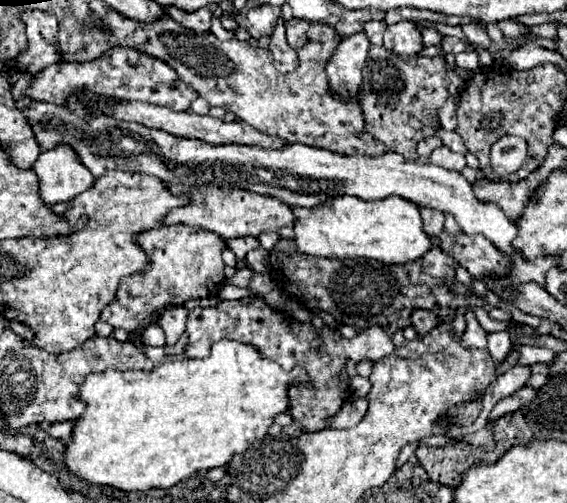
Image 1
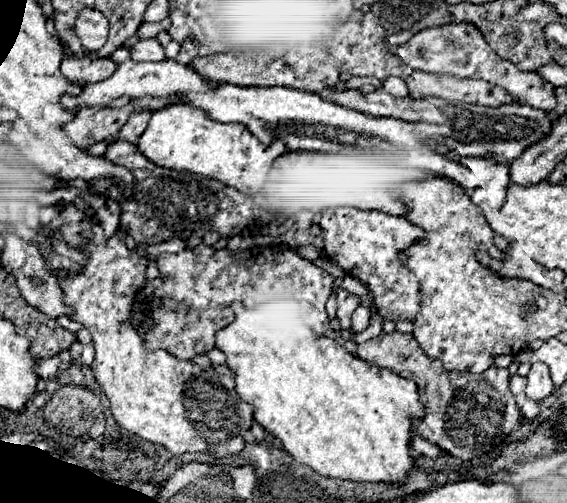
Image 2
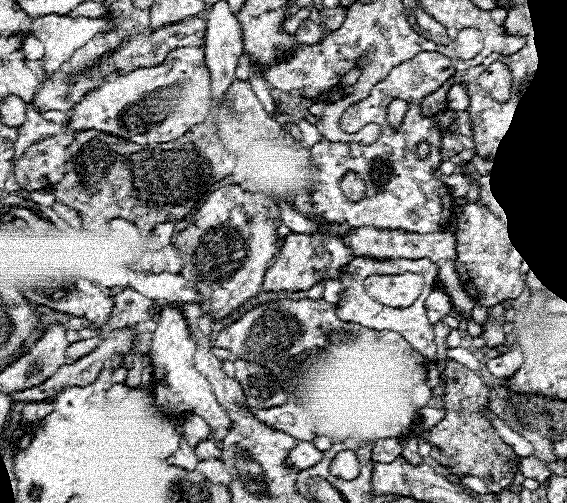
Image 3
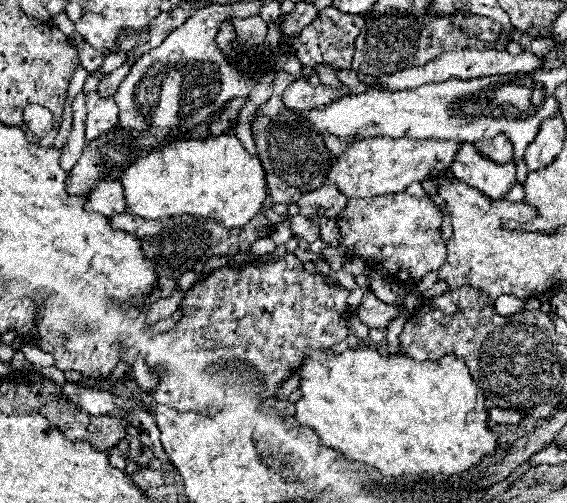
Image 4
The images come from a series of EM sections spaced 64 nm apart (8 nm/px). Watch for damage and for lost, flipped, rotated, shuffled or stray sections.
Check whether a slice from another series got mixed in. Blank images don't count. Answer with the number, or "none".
3

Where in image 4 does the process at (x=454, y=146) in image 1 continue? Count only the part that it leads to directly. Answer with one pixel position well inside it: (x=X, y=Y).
(x=115, y=61)

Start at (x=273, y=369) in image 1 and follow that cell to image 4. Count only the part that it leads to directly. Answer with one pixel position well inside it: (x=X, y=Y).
(x=405, y=418)

